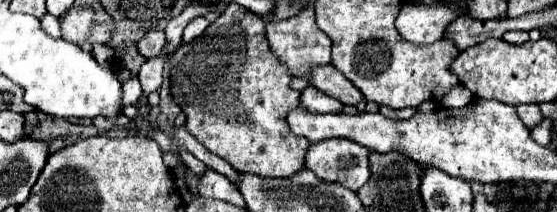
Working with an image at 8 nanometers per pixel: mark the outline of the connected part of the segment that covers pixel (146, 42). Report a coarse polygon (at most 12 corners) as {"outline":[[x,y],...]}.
{"outline":[[148,31],[138,41],[144,57],[154,57],[166,45],[162,31]]}

